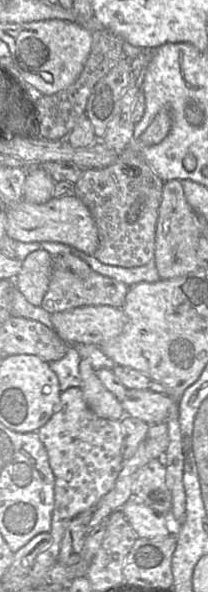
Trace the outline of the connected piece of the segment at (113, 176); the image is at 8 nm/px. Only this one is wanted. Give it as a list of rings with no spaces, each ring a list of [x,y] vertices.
[[[129,145],[113,164],[102,169],[82,169],[74,162],[46,161],[28,164],[25,170],[32,166],[40,166],[55,182],[68,181],[74,184],[74,194],[87,206],[97,226],[99,245],[95,258],[104,264],[124,268],[144,266],[154,259],[156,223],[165,182],[145,161],[141,149]]]

